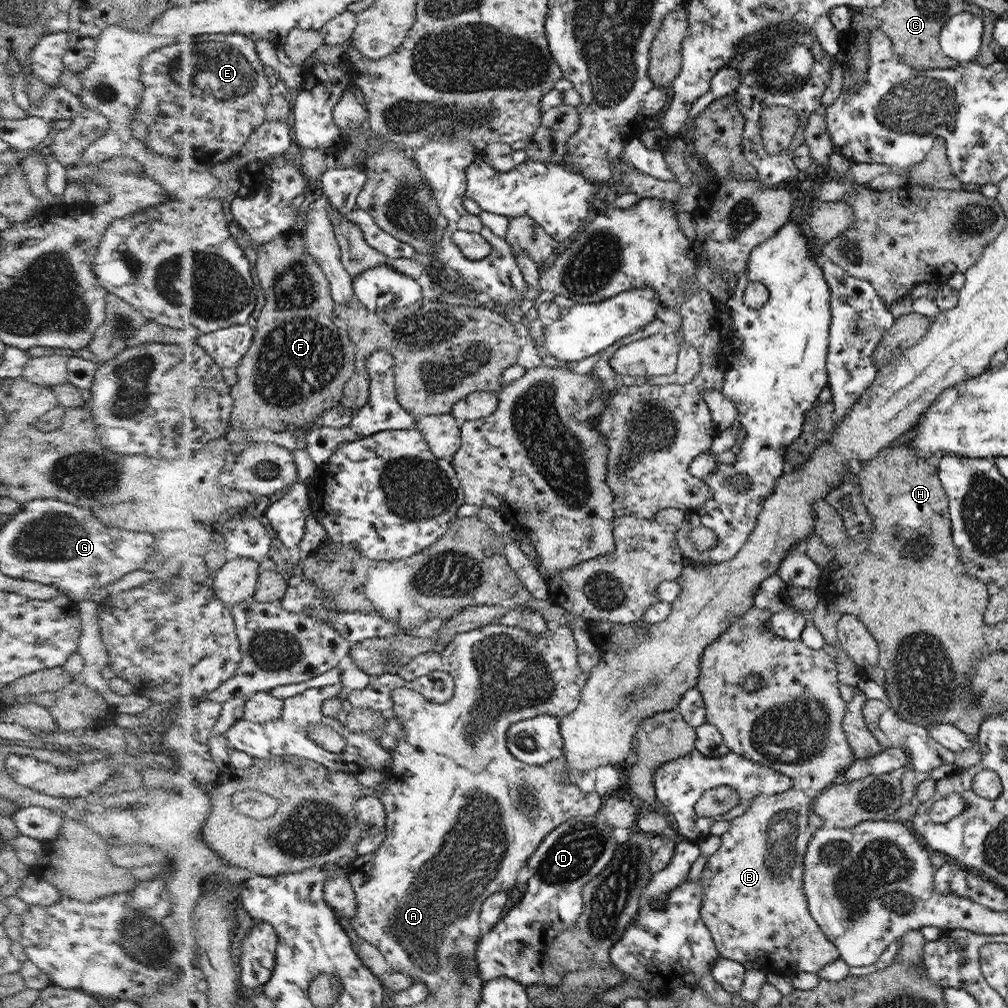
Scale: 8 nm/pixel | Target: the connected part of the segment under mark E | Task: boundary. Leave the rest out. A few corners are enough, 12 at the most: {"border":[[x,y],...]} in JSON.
{"border":[[208,34],[141,62],[154,154],[238,157],[274,91],[254,38]]}

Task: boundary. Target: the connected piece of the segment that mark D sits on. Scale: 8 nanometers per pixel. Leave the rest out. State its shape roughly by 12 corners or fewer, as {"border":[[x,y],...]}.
{"border":[[597,812],[528,860],[522,899],[482,936],[482,981],[562,984],[549,951],[620,843]]}

